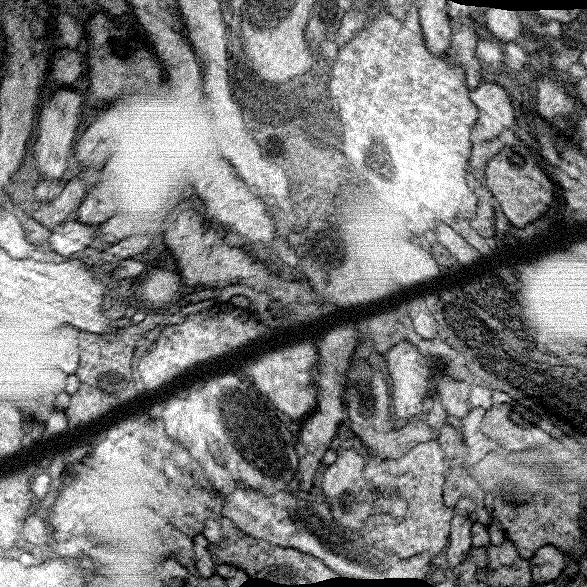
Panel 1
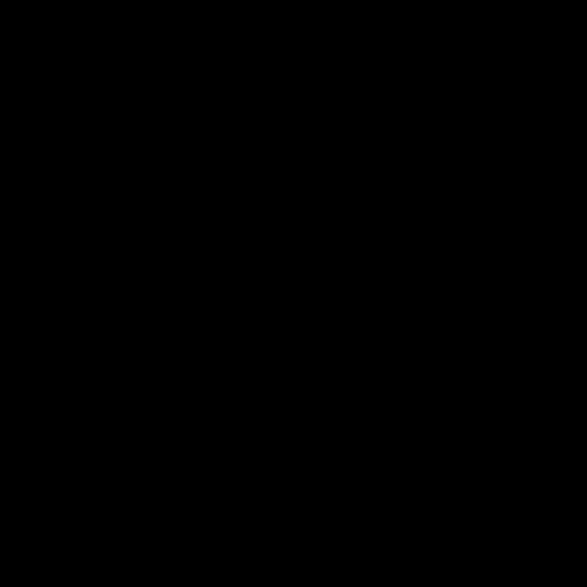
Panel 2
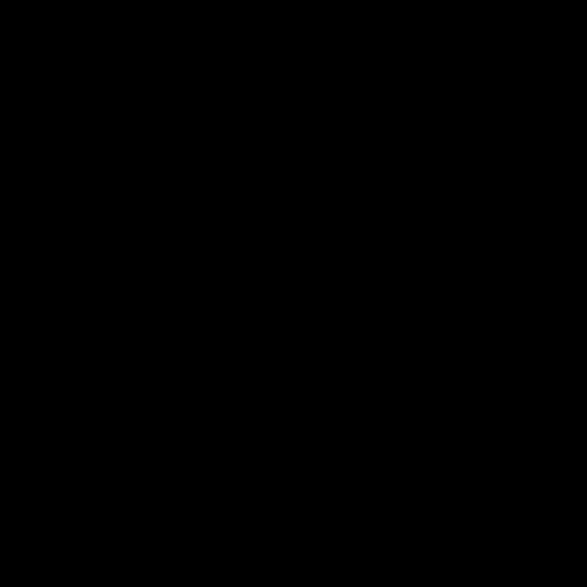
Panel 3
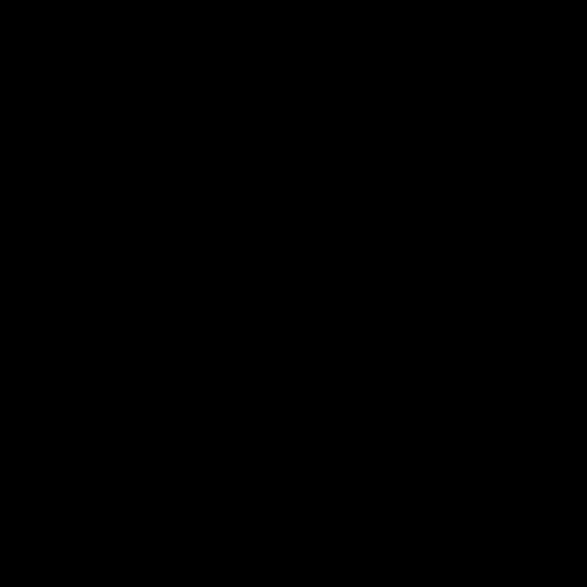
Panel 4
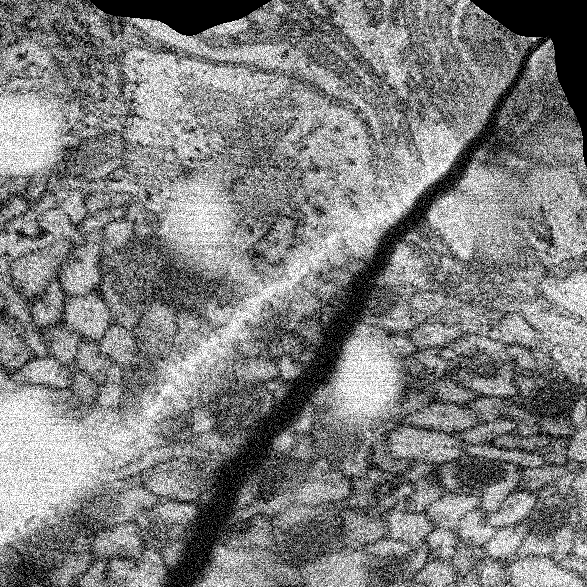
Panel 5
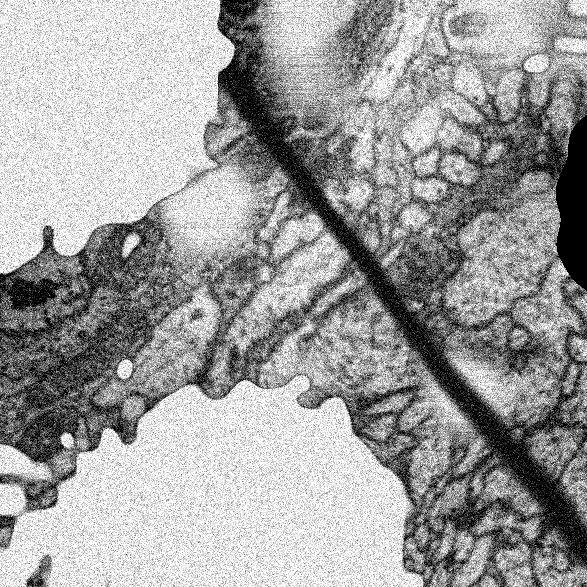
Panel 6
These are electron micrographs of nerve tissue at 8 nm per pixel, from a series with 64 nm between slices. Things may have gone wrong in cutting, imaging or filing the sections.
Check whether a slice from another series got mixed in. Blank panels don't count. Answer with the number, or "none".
5

